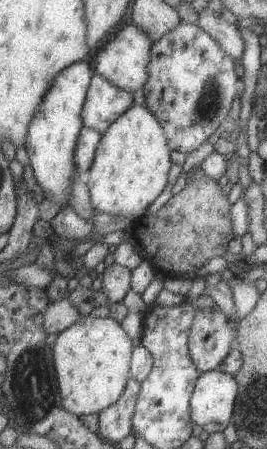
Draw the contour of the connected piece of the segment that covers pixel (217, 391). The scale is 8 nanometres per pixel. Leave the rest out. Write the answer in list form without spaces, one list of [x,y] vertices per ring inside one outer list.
[[[216,369],[199,373],[189,398],[189,415],[197,430],[222,432],[230,423],[236,397],[237,382],[231,374]]]

